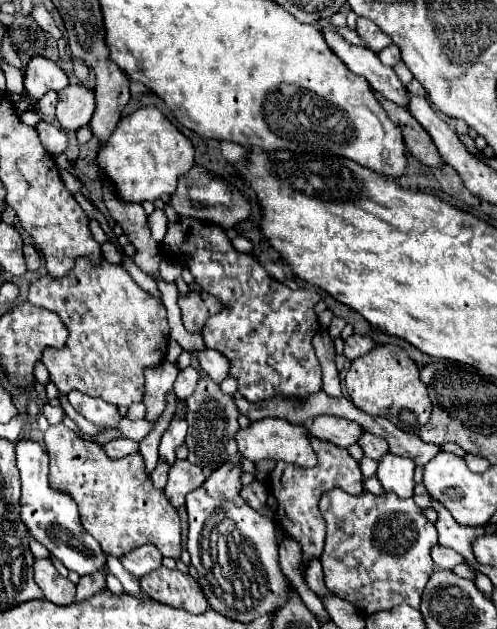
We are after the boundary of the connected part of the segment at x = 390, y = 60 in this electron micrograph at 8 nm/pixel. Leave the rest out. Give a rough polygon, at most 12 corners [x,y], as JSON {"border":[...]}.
{"border":[[393,43],[379,53],[383,65],[395,67],[401,51]]}

